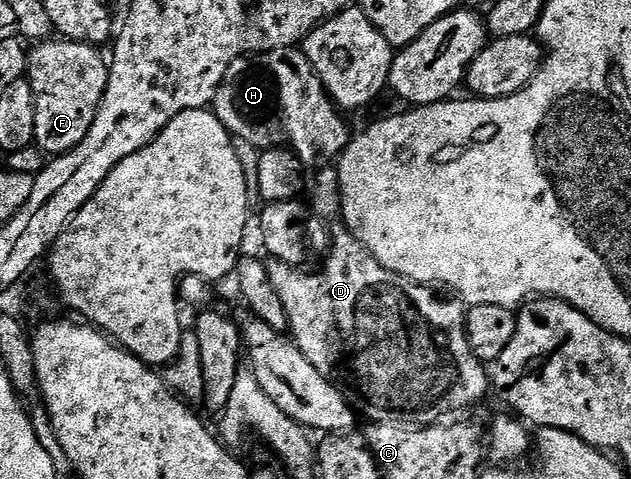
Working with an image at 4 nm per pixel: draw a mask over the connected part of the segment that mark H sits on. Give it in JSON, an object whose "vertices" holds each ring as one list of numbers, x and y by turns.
{"vertices":[[300,47,275,49,269,53,240,57,232,62,216,89,214,112,233,138,241,137,246,144,253,145,256,151,283,147,292,150,305,163,316,161,319,157,339,158,354,136,353,130,348,130,348,121,344,118,347,116,332,102]]}

